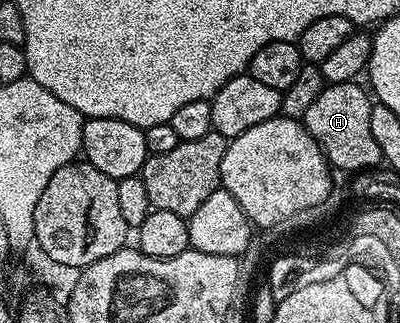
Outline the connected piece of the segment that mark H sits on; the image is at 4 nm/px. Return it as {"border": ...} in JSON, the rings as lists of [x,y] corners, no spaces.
{"border":[[[356,81],[327,84],[314,98],[314,103],[302,118],[305,129],[312,134],[314,141],[318,141],[322,153],[337,172],[364,173],[372,169],[368,167],[381,166],[382,163],[378,141],[374,141],[374,133],[370,133],[370,113],[374,99],[358,84]]]}

